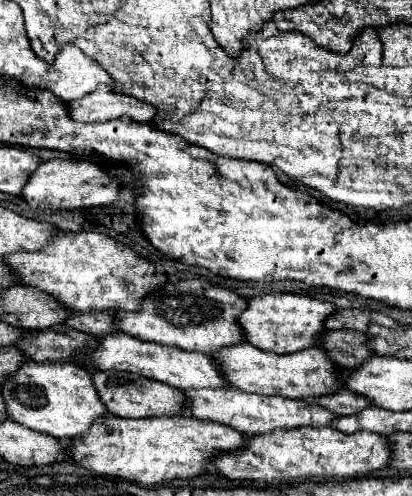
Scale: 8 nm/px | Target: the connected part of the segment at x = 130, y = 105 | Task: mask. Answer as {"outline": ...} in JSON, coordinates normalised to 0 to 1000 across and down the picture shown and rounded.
{"outline":[[[243,169],[233,185],[218,185],[204,194],[204,202],[180,202],[170,210],[170,234],[184,246],[257,246],[286,234],[311,234],[325,246],[354,246],[369,250],[379,238],[379,218],[359,206],[330,202],[311,190],[282,190],[262,173]]]}

